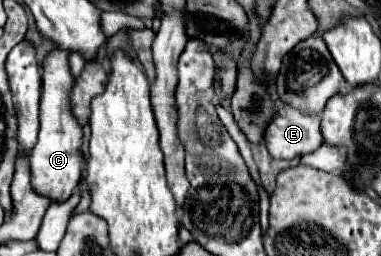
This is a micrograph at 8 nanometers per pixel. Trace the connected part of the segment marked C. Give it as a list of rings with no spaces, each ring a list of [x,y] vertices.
[[[55,47],[43,59],[43,95],[41,95],[41,129],[39,139],[29,155],[31,161],[31,183],[41,195],[53,201],[67,201],[81,177],[81,145],[83,145],[83,125],[73,115],[71,91],[75,87],[75,75],[69,67],[71,53],[67,49]]]

